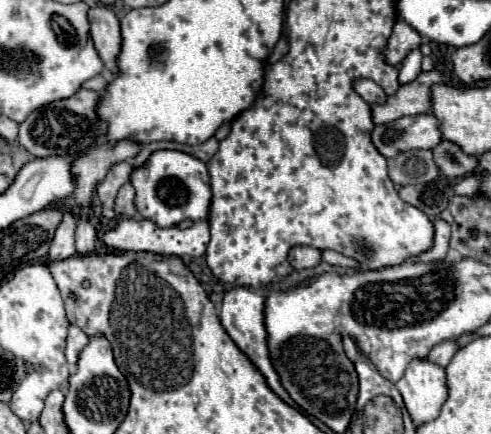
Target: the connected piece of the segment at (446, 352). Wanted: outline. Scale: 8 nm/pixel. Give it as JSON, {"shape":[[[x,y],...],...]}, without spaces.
{"shape":[[[443,341],[443,343],[439,343],[439,345],[435,345],[435,347],[431,349],[431,353],[427,355],[427,359],[439,363],[441,367],[447,367],[449,361],[451,361],[451,357],[453,357],[457,351],[459,351],[457,341]]]}

